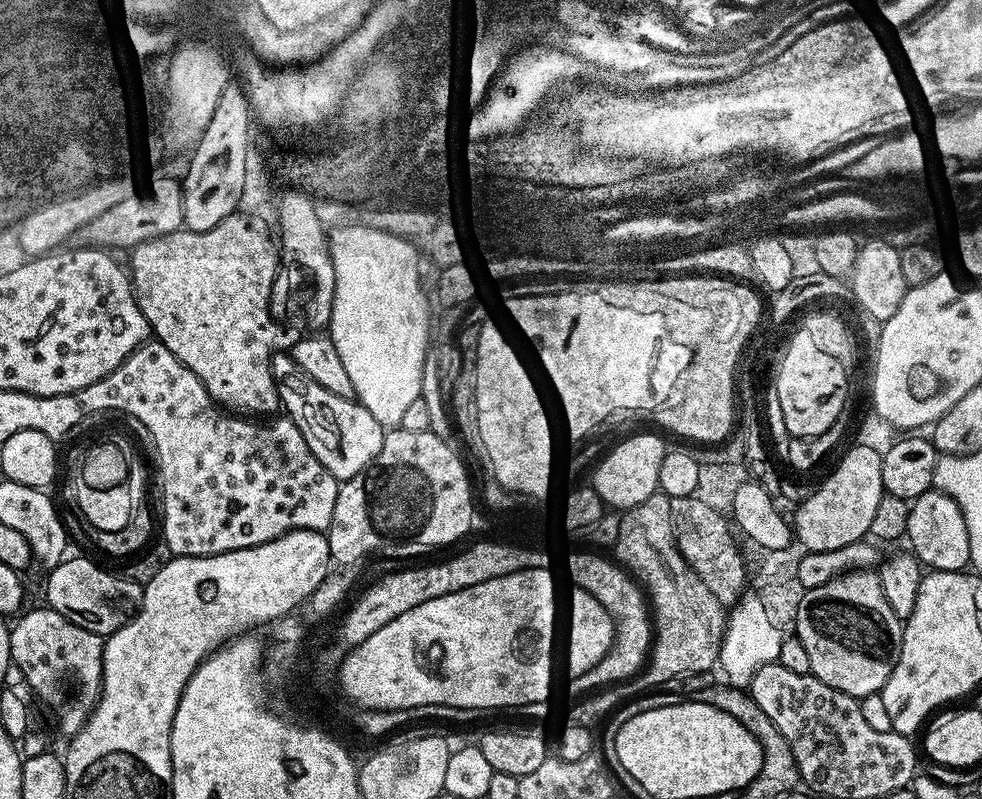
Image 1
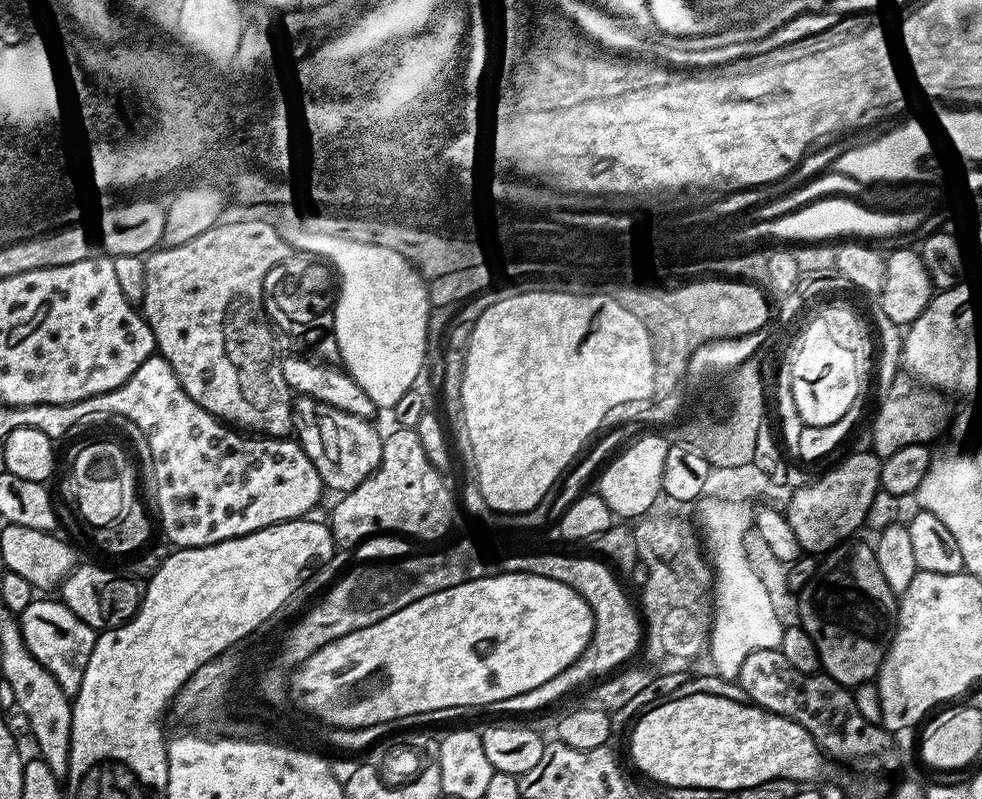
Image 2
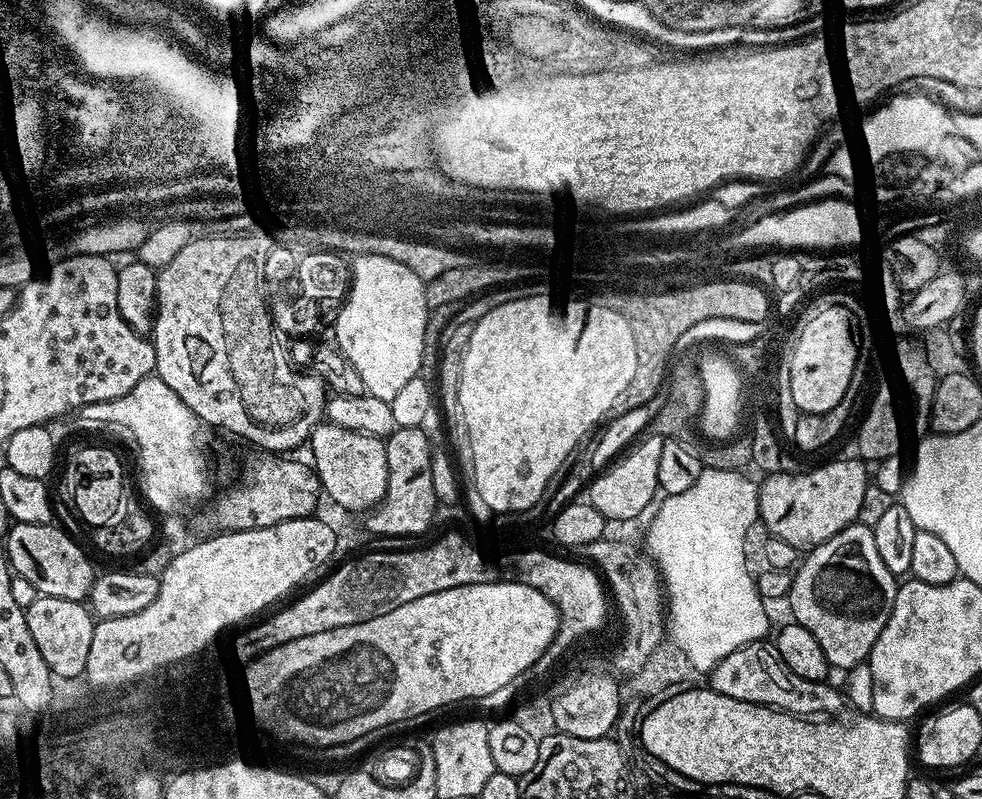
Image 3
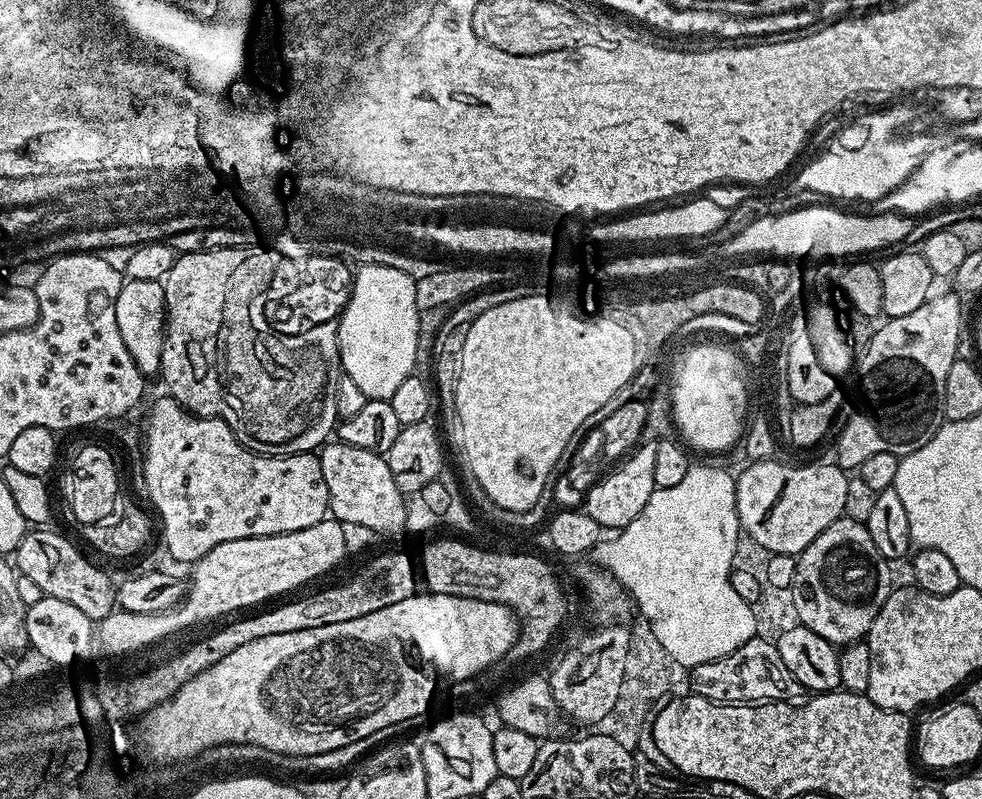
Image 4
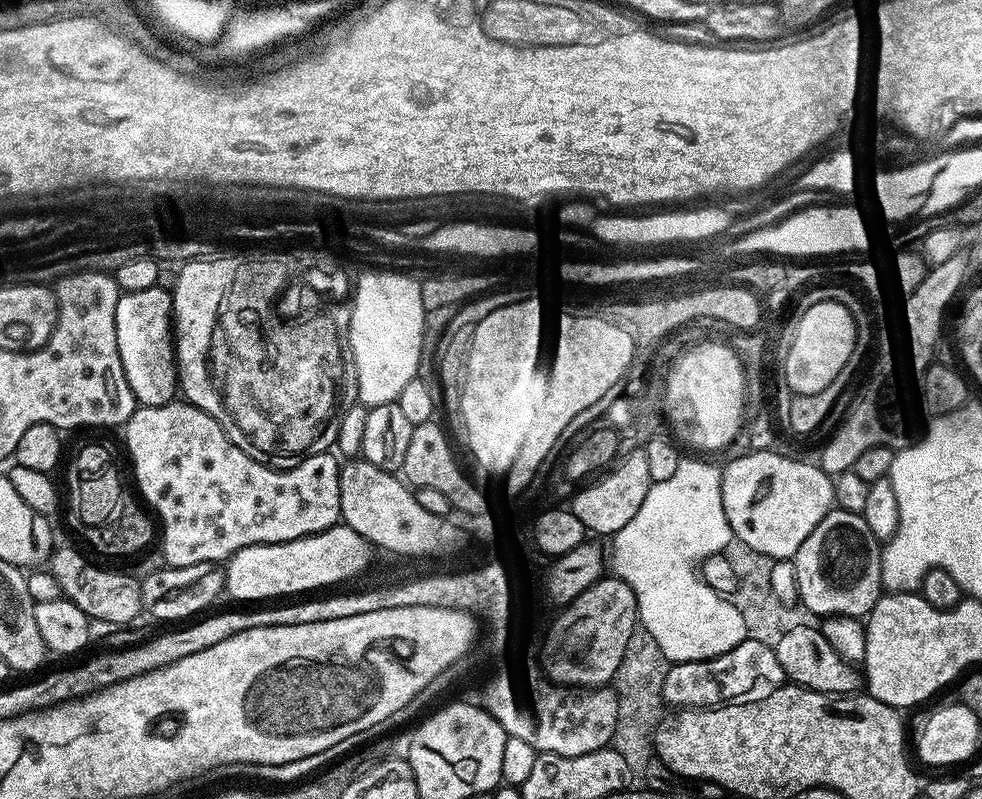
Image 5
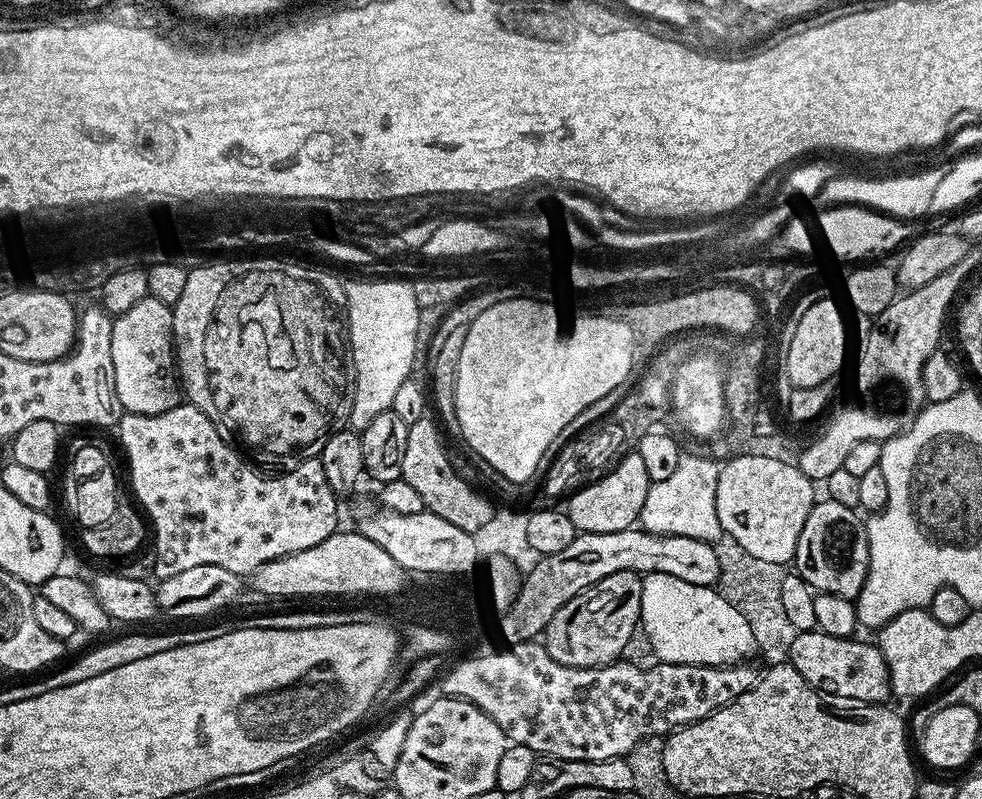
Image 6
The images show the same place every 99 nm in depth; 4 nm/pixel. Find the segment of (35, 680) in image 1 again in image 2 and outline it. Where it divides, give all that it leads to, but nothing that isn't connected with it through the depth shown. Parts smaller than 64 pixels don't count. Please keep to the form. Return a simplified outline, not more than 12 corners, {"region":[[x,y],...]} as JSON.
{"region":[[56,598],[18,613],[30,654],[80,689],[97,629]]}

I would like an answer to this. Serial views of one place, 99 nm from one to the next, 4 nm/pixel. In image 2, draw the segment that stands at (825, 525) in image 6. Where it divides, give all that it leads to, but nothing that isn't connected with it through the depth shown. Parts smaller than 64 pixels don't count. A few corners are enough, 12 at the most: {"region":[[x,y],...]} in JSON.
{"region":[[841,542],[798,592],[823,675],[875,681],[897,593],[871,543]]}

